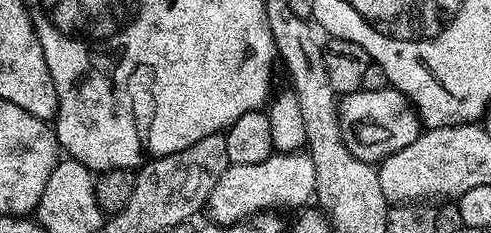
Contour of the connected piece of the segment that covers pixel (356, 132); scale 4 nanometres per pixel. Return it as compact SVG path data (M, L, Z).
M391 86L377 92L350 92L339 101L340 134L350 154L360 160L379 162L390 154L410 146L421 134L422 125L415 109L397 88Z

